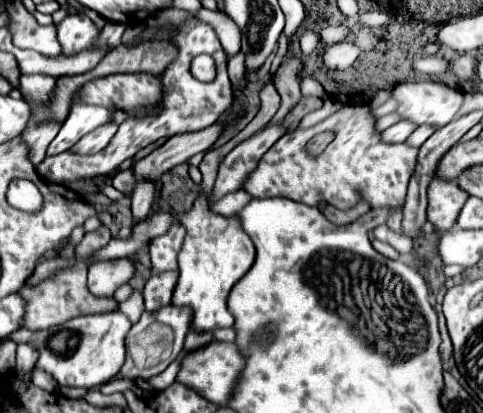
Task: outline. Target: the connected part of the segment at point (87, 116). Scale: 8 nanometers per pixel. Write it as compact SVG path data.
M73 98L71 112L69 112L65 124L61 126L59 134L55 136L55 140L49 144L47 154L51 156L51 154L67 152L81 136L107 124L111 118L113 118L113 114L109 110L103 110L103 106L89 106L89 104L77 102Z

